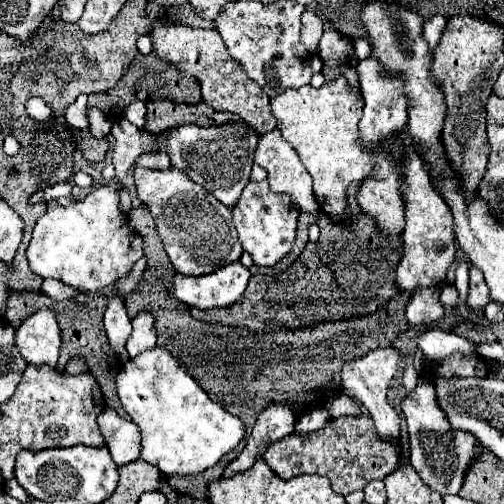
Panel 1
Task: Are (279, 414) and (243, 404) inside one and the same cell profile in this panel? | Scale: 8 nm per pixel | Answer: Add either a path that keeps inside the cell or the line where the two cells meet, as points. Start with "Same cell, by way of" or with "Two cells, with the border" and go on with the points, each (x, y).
Two cells, with the border (221, 480), (224, 467), (242, 453), (257, 418), (266, 407), (269, 407), (272, 403), (288, 404), (292, 408), (295, 418), (297, 418)

